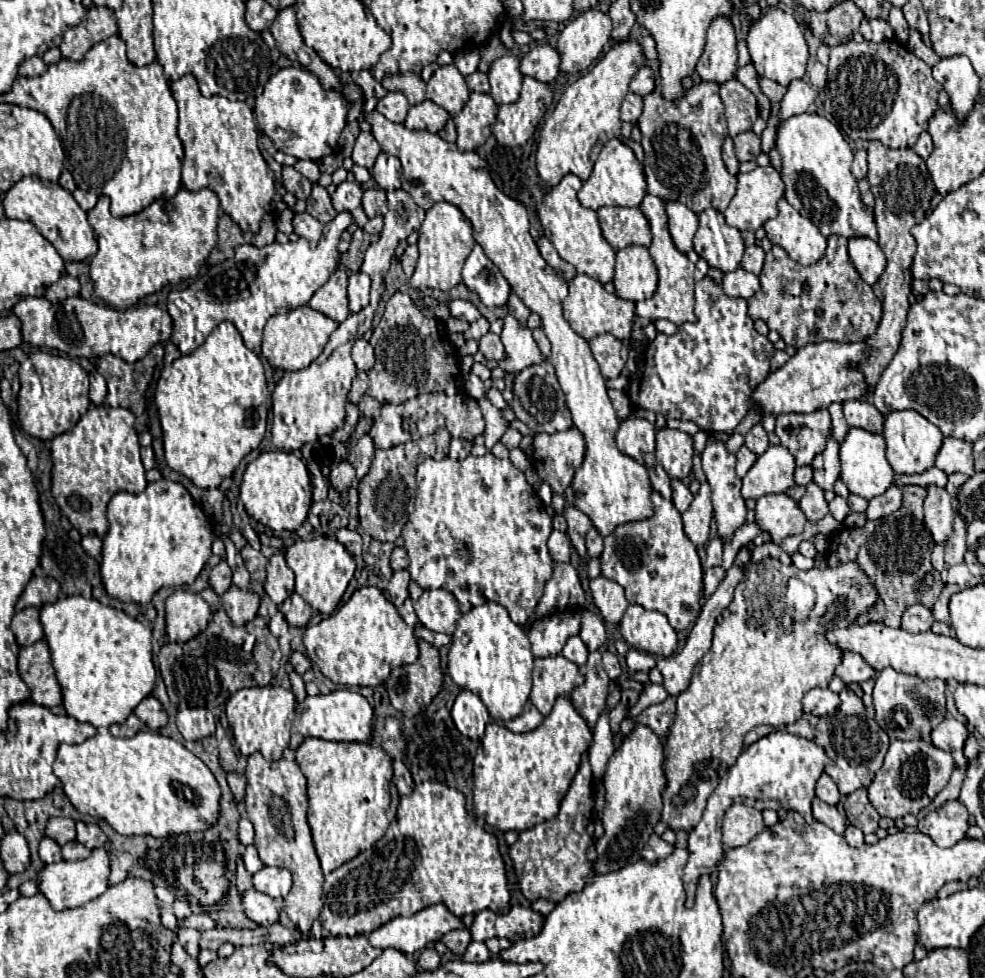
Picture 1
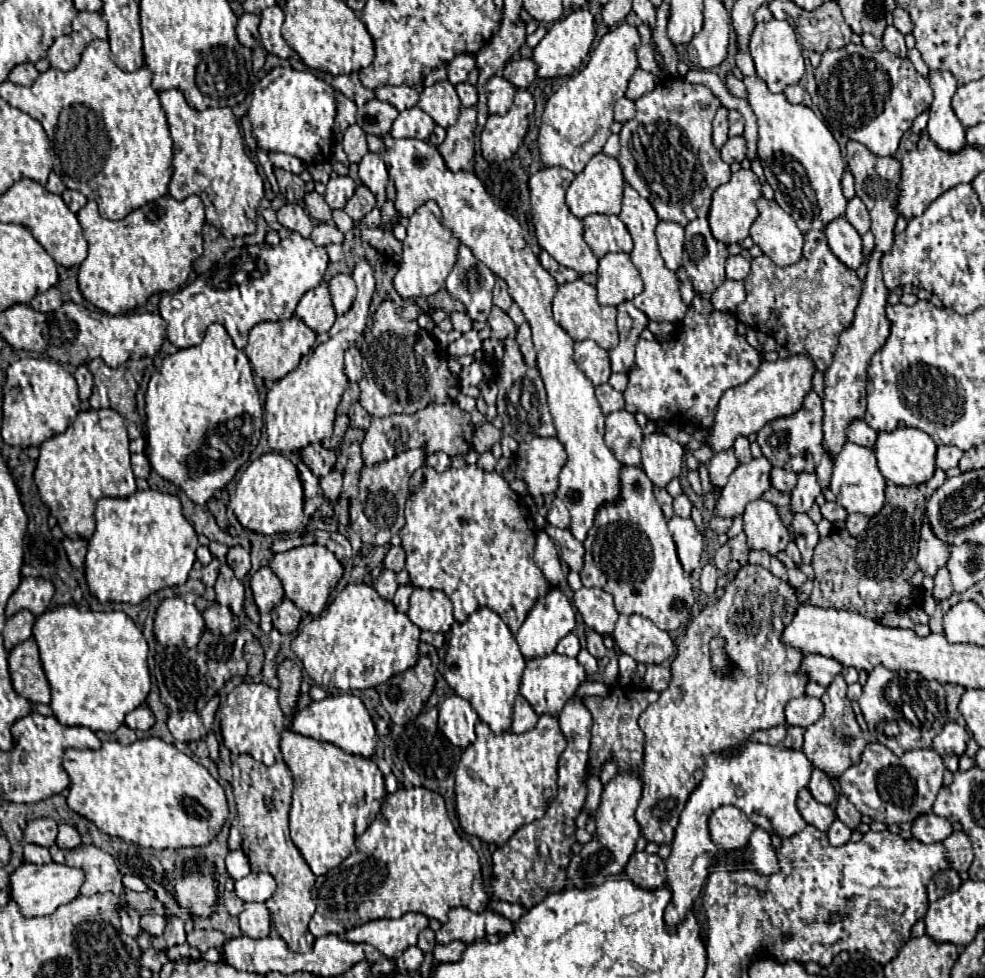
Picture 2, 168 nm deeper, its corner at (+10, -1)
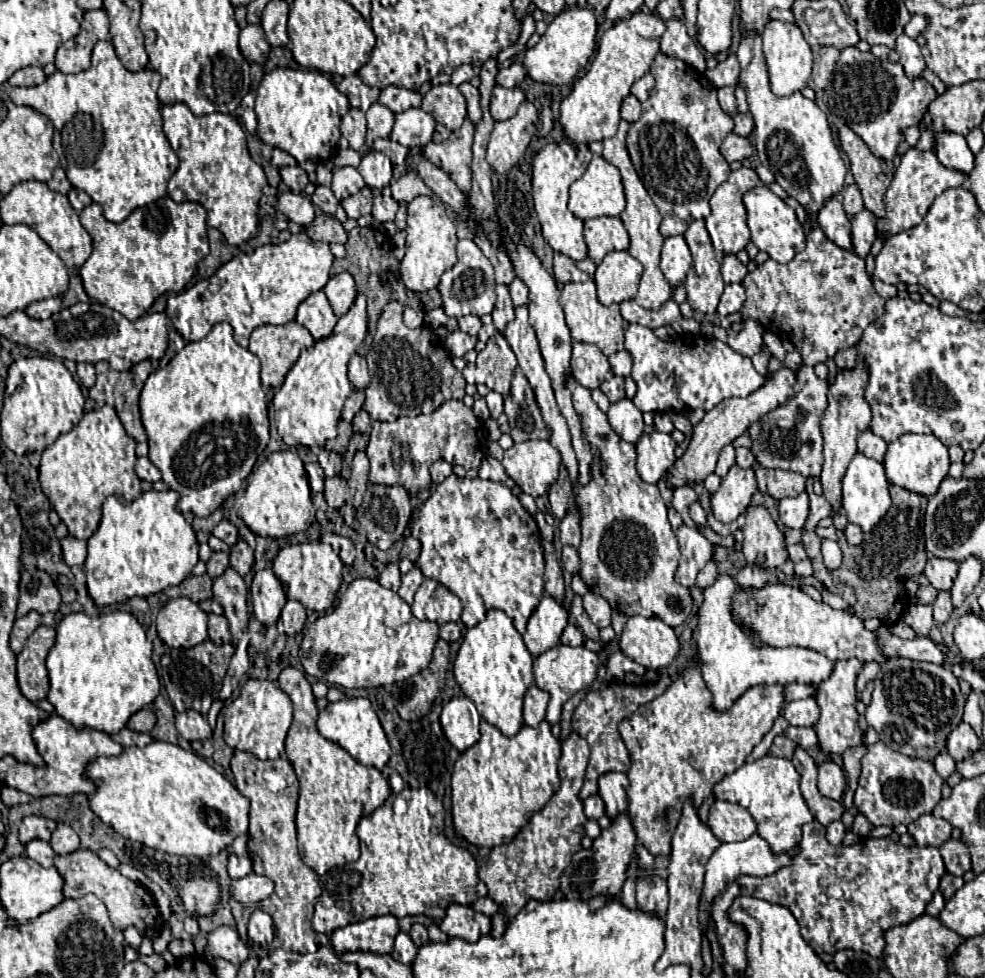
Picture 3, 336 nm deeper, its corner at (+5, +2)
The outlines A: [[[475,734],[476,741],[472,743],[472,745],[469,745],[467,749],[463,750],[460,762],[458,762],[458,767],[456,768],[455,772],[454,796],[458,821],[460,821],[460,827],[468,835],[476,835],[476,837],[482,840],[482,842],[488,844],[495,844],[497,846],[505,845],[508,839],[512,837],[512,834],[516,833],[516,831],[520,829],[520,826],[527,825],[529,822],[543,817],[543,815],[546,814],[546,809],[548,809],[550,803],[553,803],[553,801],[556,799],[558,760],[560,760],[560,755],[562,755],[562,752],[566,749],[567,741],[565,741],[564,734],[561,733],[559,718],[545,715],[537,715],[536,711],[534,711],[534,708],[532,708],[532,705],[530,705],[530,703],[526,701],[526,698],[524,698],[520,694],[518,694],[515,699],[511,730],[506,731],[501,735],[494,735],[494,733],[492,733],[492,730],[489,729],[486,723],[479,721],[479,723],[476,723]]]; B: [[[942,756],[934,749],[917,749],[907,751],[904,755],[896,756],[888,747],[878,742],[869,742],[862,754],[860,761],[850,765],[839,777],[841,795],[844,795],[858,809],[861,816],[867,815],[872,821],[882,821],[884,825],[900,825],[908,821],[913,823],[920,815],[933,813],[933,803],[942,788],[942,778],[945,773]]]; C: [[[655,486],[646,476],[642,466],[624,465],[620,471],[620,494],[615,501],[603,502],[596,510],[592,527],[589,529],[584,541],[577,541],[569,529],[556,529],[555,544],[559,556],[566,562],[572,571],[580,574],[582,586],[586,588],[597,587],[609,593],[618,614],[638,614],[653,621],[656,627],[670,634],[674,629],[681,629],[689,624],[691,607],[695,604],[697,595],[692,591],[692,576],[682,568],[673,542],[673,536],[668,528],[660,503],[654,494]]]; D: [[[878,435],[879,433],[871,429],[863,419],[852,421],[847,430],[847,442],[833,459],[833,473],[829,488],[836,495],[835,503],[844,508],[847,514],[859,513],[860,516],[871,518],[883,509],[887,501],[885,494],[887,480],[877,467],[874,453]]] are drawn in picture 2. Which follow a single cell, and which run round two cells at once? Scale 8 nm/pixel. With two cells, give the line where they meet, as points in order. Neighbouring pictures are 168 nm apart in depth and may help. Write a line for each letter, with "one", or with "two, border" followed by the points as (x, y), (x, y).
A: two, border (539, 715), (537, 721), (529, 730), (520, 733), (510, 731)
B: one
C: two, border (582, 542), (584, 551), (583, 562), (579, 571)
D: two, border (847, 442), (868, 446), (873, 450)

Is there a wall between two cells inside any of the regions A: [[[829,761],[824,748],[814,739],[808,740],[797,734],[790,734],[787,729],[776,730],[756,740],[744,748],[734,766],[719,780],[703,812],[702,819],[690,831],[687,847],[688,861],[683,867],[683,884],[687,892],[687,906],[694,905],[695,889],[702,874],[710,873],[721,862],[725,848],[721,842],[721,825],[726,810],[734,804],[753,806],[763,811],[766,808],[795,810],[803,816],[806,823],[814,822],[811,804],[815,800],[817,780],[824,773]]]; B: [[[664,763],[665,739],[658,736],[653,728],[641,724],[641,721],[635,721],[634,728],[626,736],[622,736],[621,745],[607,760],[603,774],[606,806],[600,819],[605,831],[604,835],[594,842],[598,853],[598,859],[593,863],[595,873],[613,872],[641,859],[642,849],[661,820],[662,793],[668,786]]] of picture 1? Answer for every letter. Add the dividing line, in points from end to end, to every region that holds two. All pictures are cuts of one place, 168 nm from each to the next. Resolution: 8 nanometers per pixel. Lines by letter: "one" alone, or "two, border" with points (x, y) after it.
A: one
B: one

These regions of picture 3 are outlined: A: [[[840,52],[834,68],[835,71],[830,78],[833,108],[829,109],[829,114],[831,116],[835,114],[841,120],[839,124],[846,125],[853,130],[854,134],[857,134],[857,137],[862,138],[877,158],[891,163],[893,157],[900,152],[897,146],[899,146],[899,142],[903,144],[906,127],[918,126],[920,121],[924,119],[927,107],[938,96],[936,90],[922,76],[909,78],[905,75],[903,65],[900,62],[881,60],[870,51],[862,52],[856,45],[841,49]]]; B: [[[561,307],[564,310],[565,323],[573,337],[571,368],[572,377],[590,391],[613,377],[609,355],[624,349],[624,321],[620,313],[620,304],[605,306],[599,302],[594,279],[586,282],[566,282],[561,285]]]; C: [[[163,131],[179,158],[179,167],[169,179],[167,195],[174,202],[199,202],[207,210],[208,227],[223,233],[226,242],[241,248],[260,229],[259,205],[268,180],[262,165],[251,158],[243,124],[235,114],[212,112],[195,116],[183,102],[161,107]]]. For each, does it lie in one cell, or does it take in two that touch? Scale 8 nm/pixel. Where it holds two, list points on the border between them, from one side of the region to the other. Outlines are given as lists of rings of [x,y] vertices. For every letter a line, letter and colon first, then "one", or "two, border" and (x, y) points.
A: one
B: two, border (573, 341), (594, 343), (608, 356)
C: one

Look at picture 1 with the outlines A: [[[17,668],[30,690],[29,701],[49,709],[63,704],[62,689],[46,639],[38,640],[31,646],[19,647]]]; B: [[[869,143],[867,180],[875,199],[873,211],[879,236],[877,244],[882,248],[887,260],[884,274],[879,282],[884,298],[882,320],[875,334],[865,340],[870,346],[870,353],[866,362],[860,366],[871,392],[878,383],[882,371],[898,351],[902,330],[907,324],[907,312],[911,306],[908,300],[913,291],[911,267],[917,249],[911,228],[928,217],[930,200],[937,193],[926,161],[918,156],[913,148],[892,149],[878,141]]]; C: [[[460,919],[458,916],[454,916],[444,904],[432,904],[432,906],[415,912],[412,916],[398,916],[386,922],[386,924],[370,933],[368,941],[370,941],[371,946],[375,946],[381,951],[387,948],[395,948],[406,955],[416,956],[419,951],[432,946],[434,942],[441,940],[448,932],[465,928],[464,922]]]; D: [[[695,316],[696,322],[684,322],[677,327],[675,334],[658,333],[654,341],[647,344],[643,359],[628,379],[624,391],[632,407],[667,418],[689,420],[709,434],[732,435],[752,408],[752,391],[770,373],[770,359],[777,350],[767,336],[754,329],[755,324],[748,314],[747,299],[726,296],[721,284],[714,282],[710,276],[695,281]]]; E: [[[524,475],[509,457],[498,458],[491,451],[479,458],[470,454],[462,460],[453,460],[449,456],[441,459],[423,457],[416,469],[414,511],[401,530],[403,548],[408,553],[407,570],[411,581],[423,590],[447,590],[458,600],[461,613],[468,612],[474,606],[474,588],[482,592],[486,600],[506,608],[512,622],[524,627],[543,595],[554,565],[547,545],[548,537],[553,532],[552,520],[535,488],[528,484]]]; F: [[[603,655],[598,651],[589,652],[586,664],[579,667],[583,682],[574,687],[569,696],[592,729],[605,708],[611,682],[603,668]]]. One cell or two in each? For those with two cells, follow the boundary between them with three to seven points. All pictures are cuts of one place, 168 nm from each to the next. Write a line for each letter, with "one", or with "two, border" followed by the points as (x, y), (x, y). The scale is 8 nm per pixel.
A: one
B: one
C: one
D: one
E: one
F: one

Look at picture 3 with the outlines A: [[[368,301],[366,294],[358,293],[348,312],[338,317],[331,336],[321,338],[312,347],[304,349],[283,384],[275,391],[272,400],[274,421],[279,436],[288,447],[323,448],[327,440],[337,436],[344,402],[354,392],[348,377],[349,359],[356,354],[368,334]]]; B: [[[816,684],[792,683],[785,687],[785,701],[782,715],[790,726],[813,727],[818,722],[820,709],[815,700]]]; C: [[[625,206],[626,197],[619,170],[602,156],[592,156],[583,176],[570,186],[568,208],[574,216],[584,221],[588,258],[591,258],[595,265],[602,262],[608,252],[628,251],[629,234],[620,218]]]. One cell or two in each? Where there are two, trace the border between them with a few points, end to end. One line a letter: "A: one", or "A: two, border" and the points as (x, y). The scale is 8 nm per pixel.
A: one
B: two, border (813, 697), (793, 699), (786, 702)
C: two, border (619, 217), (617, 215), (598, 215), (584, 221)

